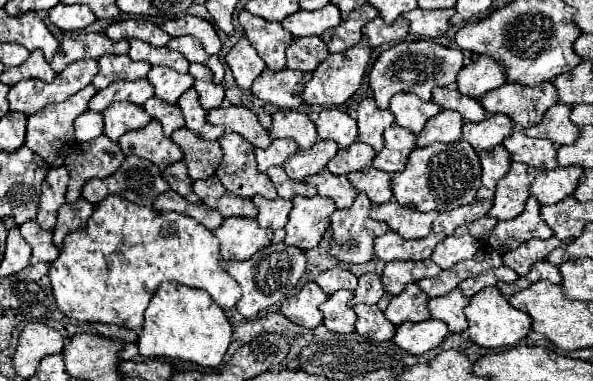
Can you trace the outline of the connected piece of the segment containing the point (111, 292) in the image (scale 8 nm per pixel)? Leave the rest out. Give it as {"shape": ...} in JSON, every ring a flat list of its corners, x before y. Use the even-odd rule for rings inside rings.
{"shape":[[117,195,107,197,95,205,93,215,83,231,75,231,65,239,61,255,51,263,49,279,57,307,71,319,85,323,109,323,127,327,139,333,143,325,143,313,165,281,183,283,187,287,203,289,221,309,233,309,241,297,239,283,221,267,221,251,217,237,195,219,181,213,159,213,149,207,131,205]]}

